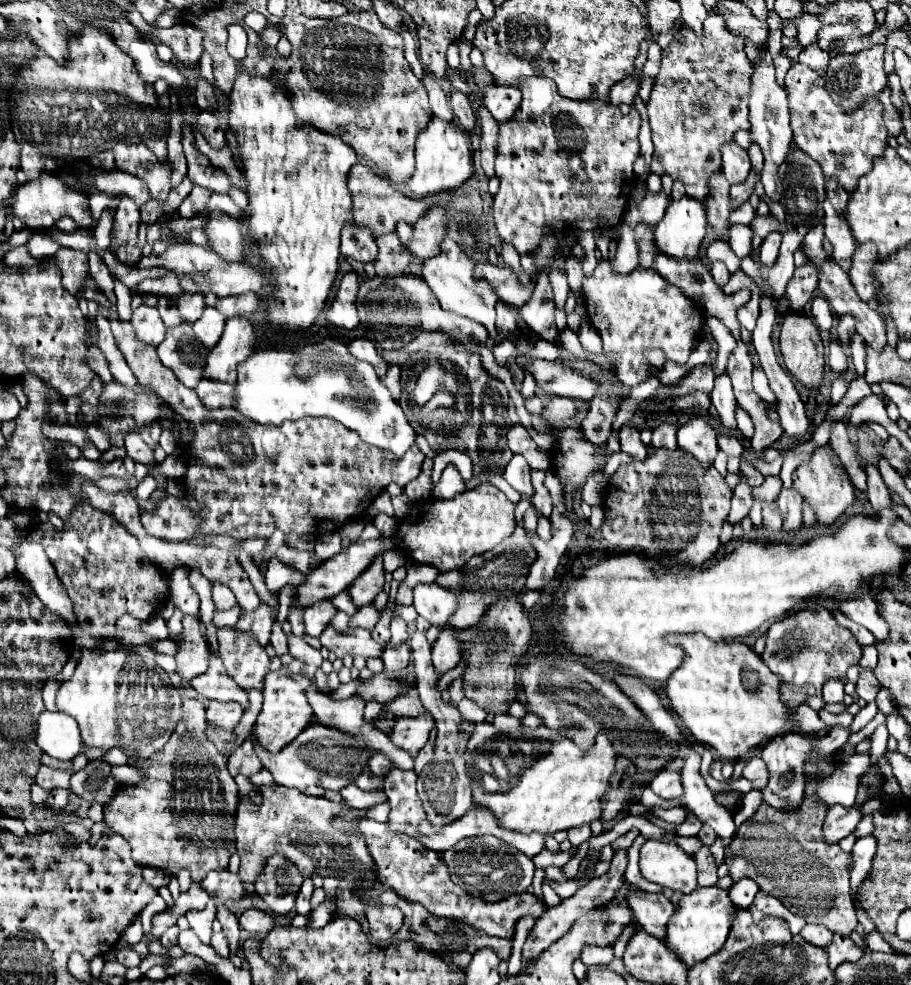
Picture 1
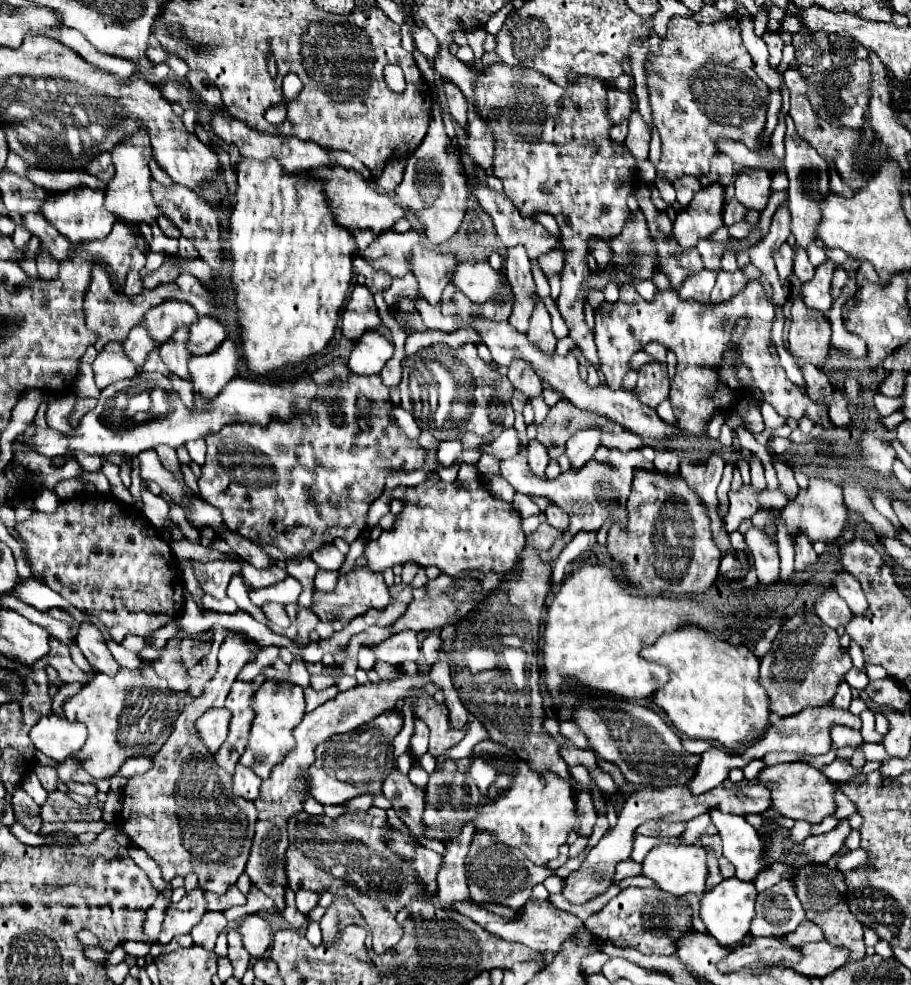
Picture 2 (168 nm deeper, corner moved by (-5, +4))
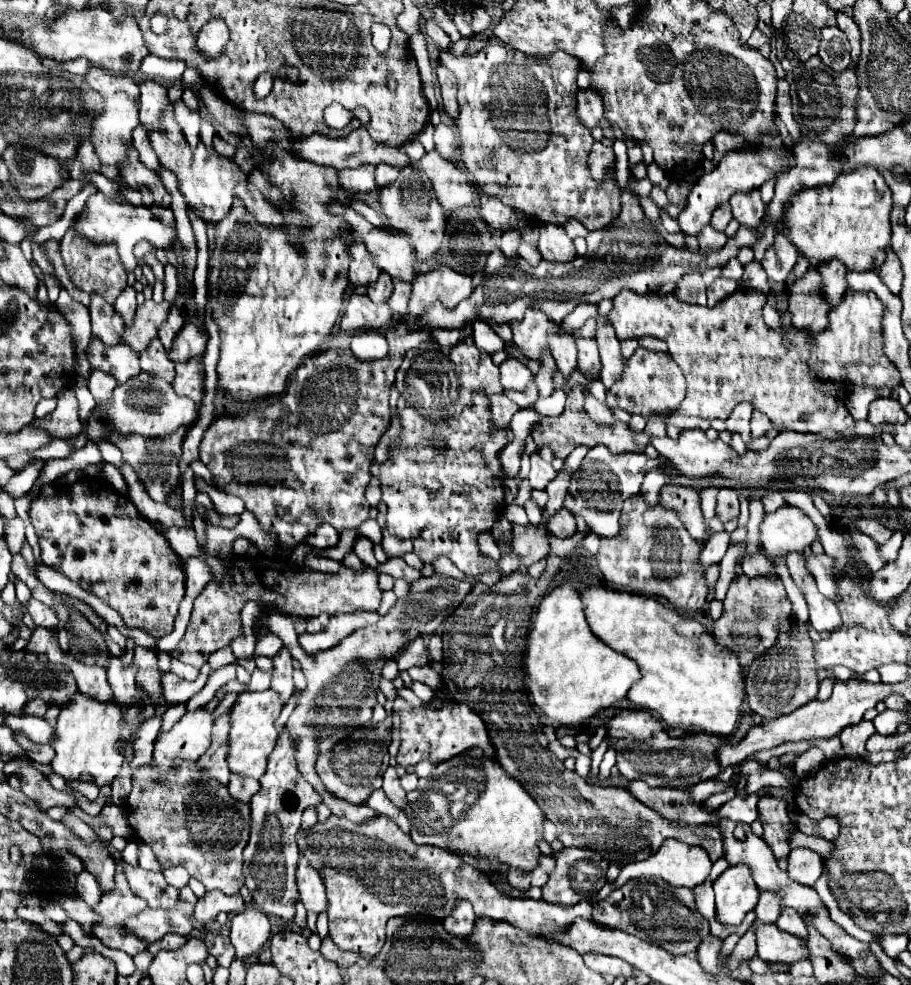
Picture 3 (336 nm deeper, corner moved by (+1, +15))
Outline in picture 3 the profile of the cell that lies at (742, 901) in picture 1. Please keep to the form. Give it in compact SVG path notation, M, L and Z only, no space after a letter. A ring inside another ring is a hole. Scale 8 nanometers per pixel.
M796 847L788 855L788 877L802 885L814 885L824 869L824 859L808 847Z

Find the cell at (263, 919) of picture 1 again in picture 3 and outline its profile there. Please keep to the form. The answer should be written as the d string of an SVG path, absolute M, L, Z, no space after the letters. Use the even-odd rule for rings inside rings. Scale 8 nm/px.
M246 907L242 913L236 913L232 917L230 939L238 959L258 955L266 947L270 935L272 931L268 917L254 907Z

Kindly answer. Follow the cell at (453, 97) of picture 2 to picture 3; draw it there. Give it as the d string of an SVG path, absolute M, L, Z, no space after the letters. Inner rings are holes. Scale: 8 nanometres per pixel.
M438 67L436 69L438 73L438 81L440 81L440 89L442 89L442 105L444 105L444 111L456 119L458 117L458 103L456 103L456 77L446 69L446 67Z

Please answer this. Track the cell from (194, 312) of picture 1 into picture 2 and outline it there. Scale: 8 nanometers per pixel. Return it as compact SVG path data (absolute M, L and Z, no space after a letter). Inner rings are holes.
M166 300L144 314L142 326L148 330L150 338L160 346L170 340L178 326L190 326L194 320L198 320L198 314L188 302Z

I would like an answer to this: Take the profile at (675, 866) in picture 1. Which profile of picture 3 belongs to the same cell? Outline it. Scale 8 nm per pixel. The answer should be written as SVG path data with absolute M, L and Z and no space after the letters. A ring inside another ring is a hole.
M668 839L662 843L662 847L656 853L652 853L648 859L644 859L644 865L632 865L632 861L624 863L624 867L616 879L616 885L620 887L628 879L636 879L636 877L660 877L672 887L690 887L692 889L708 877L710 869L712 869L712 861L708 859L706 849L700 849L700 847L694 847L694 845L676 841L676 839Z

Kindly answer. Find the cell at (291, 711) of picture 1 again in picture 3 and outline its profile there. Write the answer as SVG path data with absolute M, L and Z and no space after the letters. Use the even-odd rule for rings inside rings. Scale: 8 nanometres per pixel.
M268 689L268 691L244 691L238 695L234 709L232 709L232 729L230 729L230 753L228 753L228 767L232 773L238 775L246 775L246 777L254 777L260 779L266 771L266 761L268 755L272 753L274 745L276 745L276 719L282 711L282 703L274 703L278 699L276 691Z

